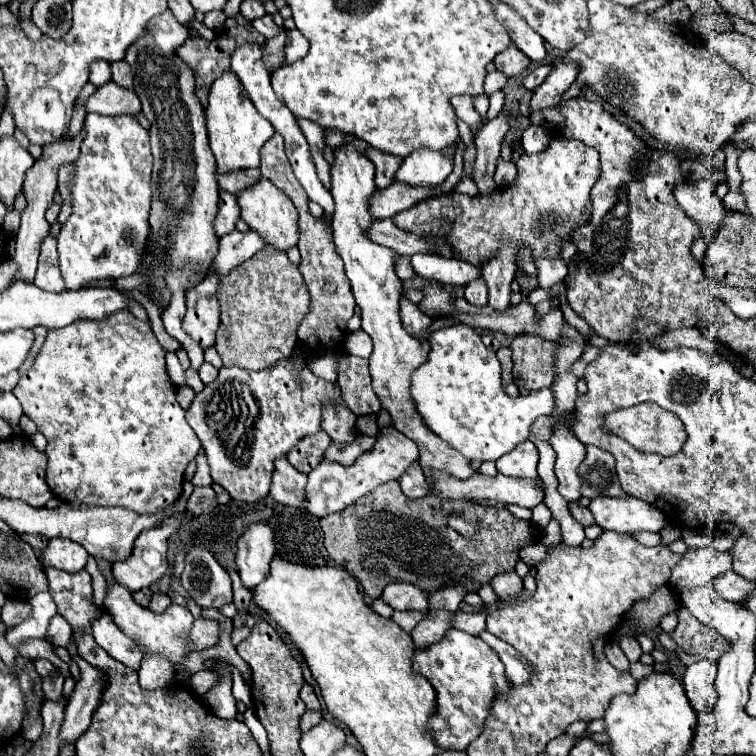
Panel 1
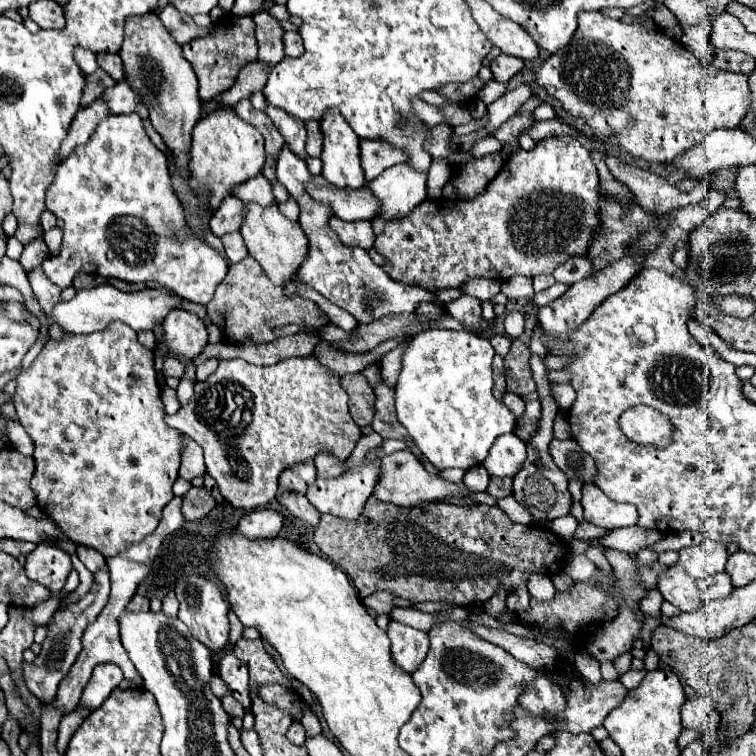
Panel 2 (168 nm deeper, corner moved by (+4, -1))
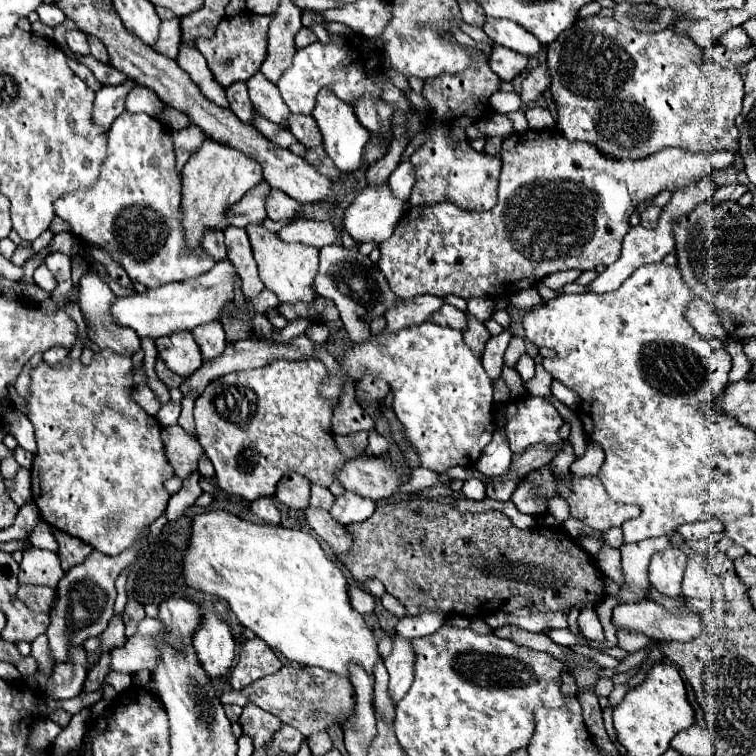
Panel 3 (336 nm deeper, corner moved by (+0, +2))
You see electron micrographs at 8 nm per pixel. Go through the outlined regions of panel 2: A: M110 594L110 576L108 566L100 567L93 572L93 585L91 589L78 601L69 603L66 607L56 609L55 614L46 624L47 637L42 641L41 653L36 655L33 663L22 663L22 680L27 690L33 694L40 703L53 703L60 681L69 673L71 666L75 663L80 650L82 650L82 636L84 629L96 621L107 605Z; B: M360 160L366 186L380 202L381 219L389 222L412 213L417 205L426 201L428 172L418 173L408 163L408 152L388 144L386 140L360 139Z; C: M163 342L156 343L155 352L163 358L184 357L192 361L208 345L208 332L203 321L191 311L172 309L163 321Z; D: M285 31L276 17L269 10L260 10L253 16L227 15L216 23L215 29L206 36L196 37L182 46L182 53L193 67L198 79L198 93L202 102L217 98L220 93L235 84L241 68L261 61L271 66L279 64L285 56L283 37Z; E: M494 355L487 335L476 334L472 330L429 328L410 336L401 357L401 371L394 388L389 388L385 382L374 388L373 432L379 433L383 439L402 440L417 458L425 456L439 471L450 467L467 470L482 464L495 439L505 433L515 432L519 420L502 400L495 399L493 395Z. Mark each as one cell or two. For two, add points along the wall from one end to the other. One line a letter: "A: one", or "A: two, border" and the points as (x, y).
A: one
B: two, border (407, 162), (393, 164), (383, 170), (373, 180), (366, 182)
C: one
D: two, border (253, 16), (252, 21), (255, 26), (258, 59)
E: two, border (393, 389), (396, 418), (422, 455)

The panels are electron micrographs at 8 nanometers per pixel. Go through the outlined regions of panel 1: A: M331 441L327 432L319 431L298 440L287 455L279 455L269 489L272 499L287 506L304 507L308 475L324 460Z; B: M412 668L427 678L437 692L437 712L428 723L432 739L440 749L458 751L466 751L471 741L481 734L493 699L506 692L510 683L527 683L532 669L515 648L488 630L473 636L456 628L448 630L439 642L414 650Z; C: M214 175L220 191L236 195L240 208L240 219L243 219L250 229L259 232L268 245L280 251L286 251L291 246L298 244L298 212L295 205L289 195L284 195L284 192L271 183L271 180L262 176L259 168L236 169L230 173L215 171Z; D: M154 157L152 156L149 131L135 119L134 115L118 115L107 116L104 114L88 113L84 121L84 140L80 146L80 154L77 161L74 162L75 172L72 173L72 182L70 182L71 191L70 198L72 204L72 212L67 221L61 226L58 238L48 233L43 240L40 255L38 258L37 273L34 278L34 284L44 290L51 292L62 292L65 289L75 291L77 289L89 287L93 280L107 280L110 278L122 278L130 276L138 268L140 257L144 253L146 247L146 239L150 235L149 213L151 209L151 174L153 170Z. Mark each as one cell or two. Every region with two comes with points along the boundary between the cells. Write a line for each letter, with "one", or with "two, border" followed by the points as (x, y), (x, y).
A: two, border (286, 455), (288, 461), (294, 467), (308, 474)
B: two, border (478, 636), (498, 656), (503, 664), (505, 677), (510, 682)
C: two, border (261, 174), (249, 186), (235, 194)
D: two, border (58, 238), (58, 266), (66, 288)

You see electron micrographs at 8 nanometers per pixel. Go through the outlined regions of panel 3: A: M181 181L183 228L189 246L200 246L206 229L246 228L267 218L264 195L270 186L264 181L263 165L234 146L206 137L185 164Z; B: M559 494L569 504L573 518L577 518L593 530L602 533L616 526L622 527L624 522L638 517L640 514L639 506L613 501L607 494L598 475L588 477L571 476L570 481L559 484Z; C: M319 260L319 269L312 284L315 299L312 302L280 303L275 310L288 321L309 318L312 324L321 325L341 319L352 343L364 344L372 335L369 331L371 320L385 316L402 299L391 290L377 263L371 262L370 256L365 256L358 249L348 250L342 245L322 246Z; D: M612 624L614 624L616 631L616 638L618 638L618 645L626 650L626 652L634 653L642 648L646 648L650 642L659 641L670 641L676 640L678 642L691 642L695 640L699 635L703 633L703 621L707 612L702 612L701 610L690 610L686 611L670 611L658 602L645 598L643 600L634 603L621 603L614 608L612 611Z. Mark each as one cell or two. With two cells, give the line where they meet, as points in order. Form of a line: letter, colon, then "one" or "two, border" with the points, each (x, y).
A: two, border (263, 181), (252, 187), (224, 212), (223, 217), (228, 225)
B: one
C: two, border (316, 295), (318, 294), (330, 299), (334, 303), (340, 318)
D: two, border (617, 630), (626, 629), (642, 632), (653, 641)

